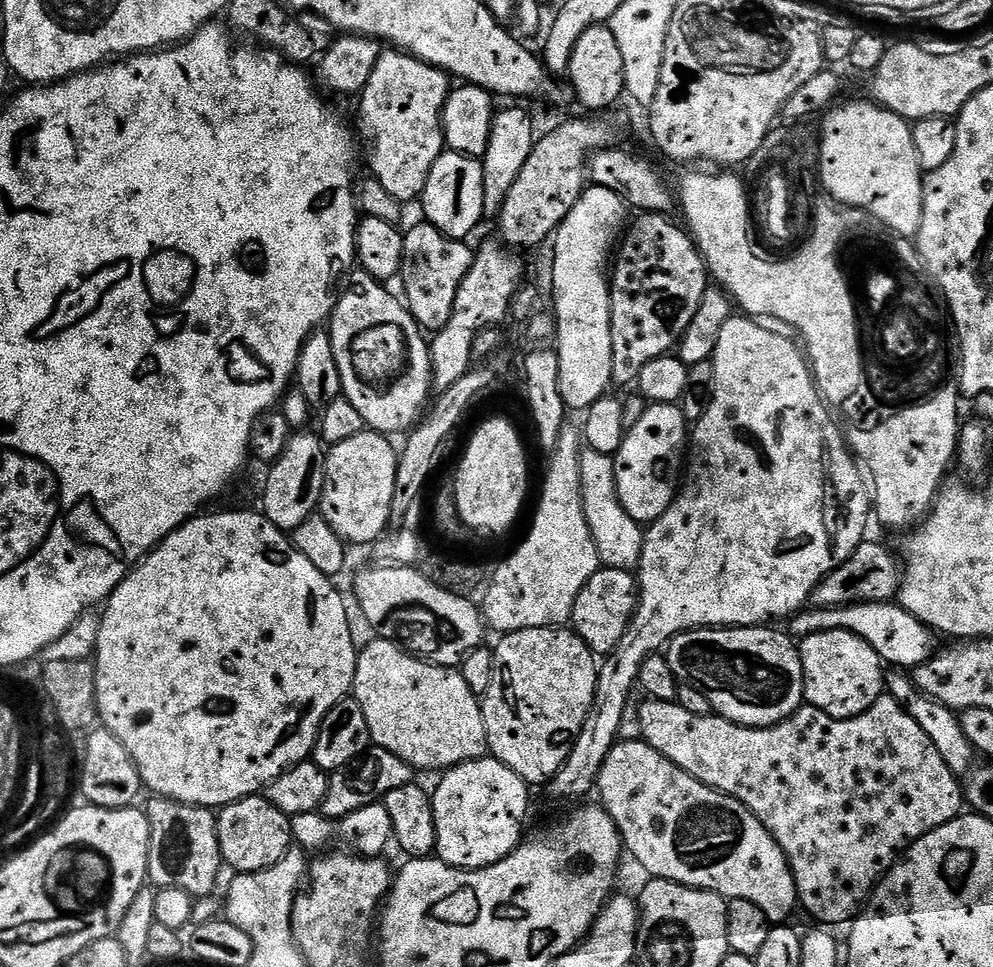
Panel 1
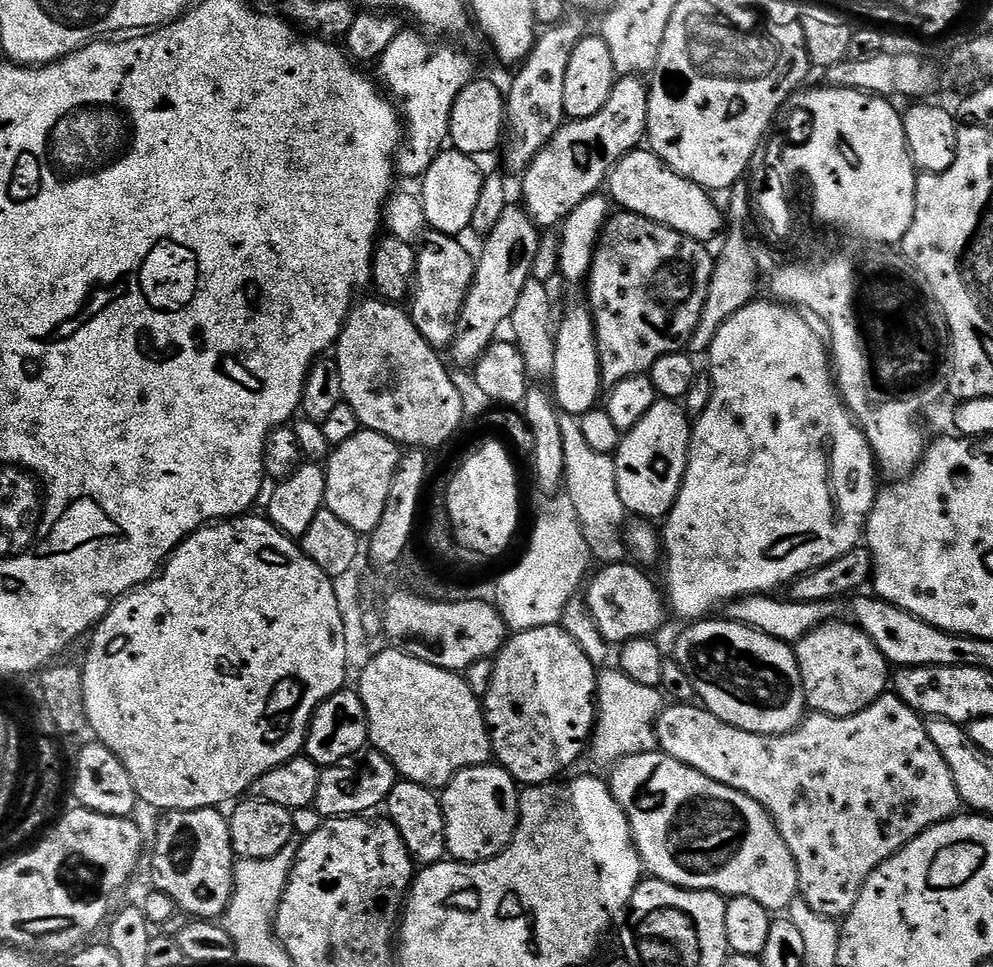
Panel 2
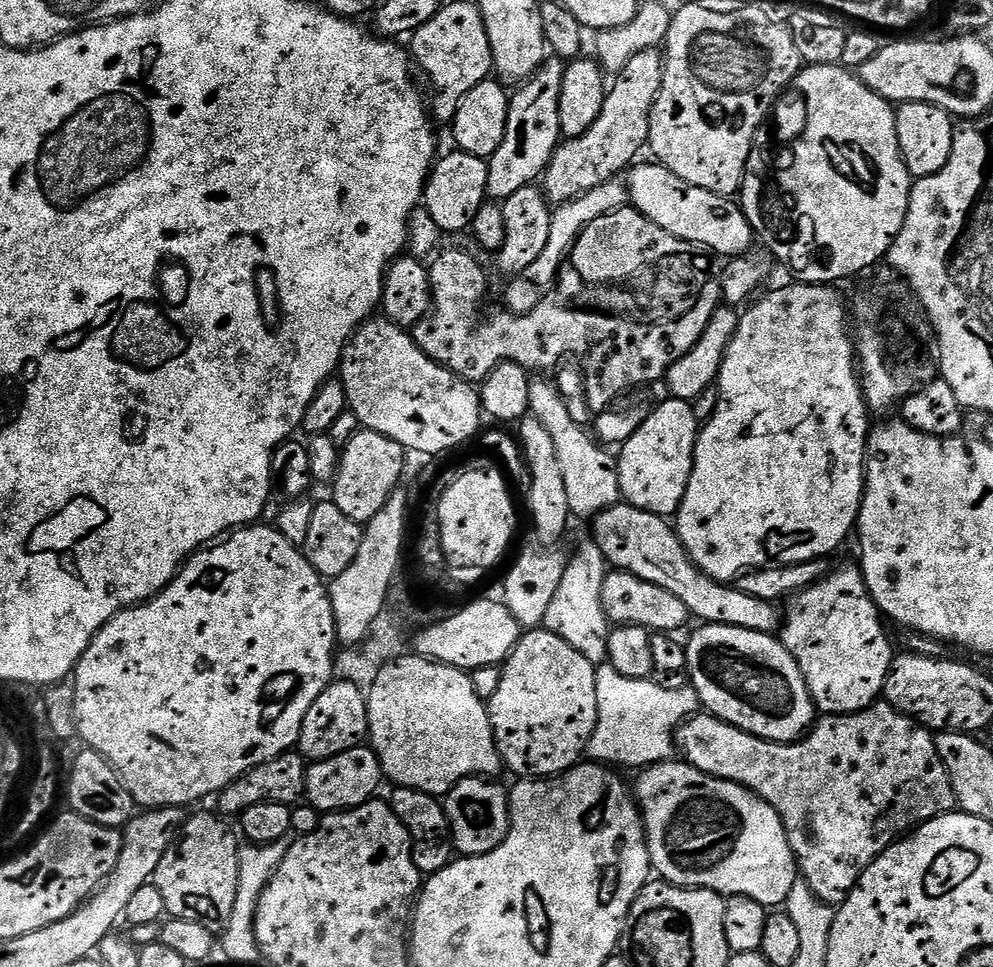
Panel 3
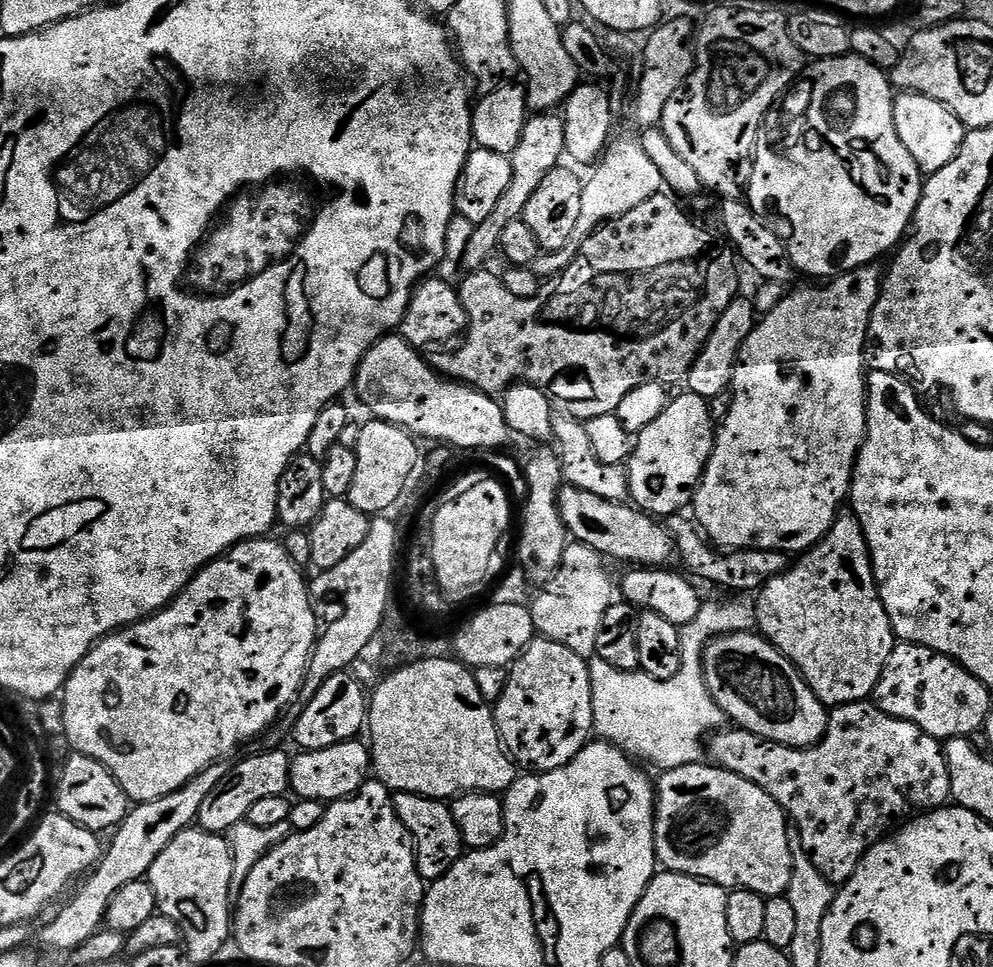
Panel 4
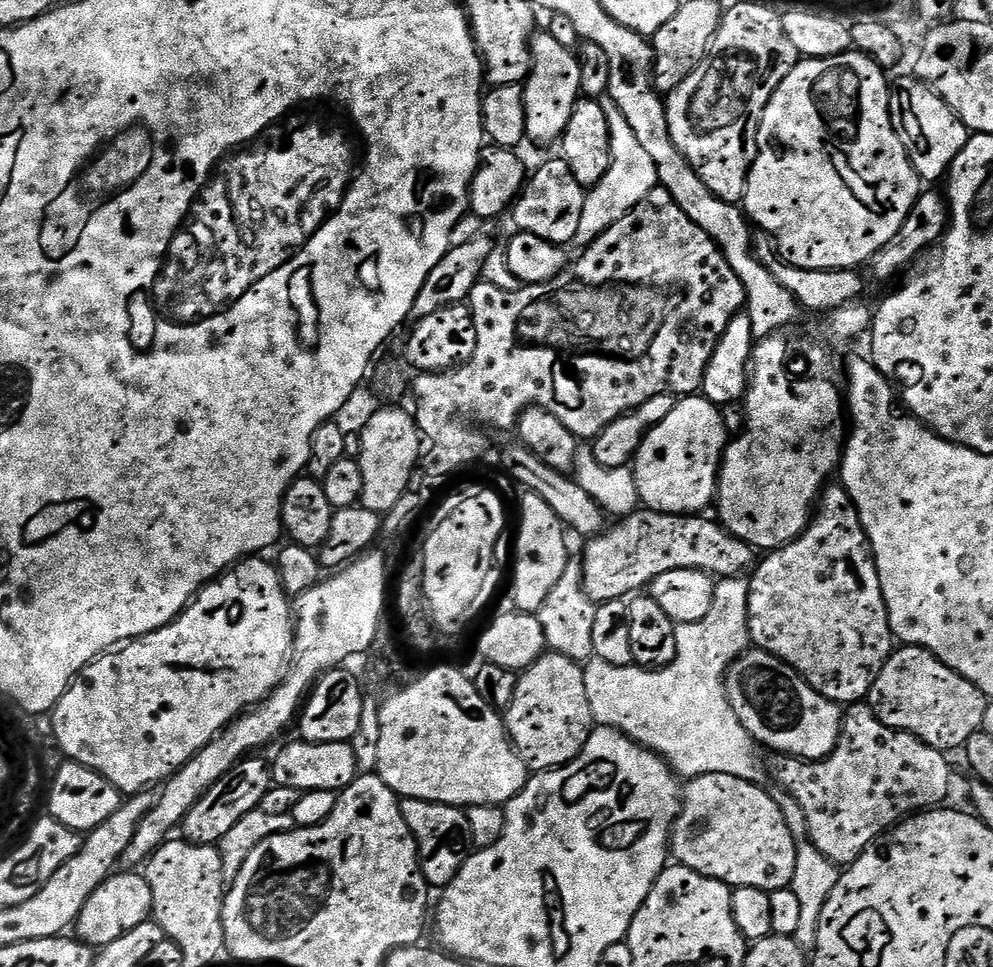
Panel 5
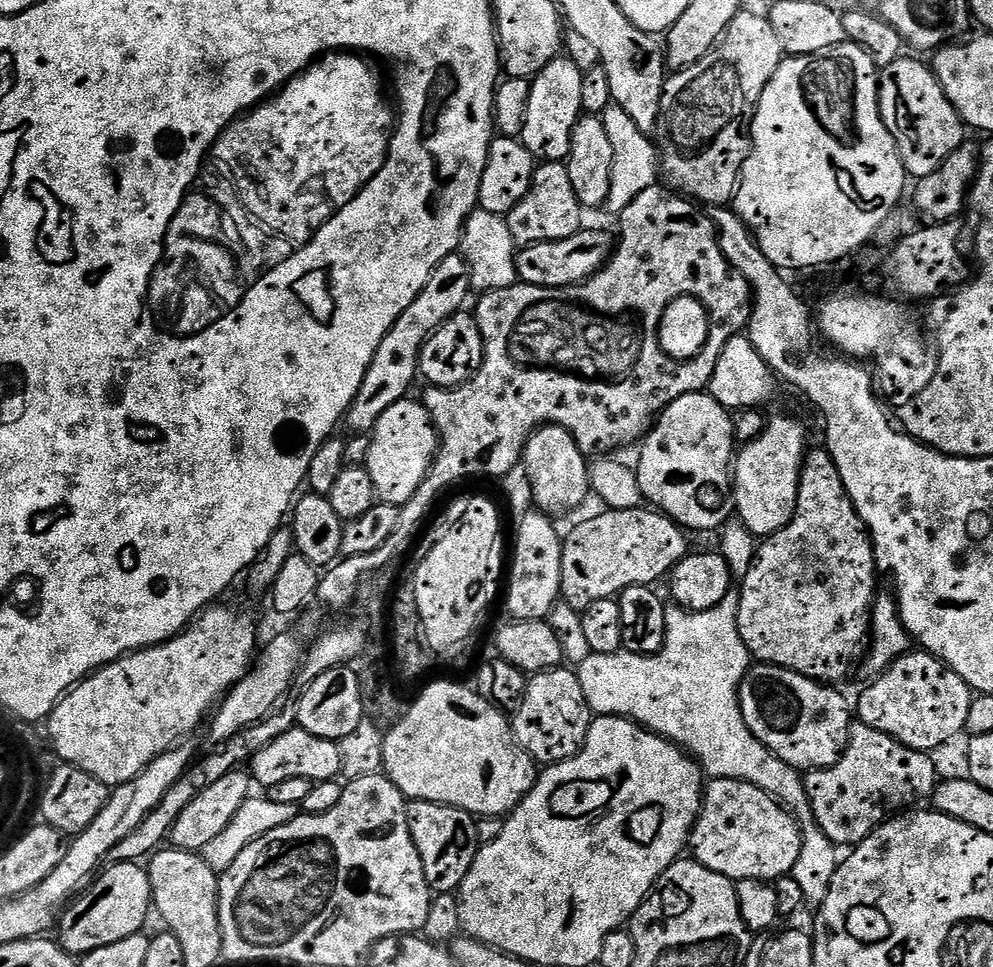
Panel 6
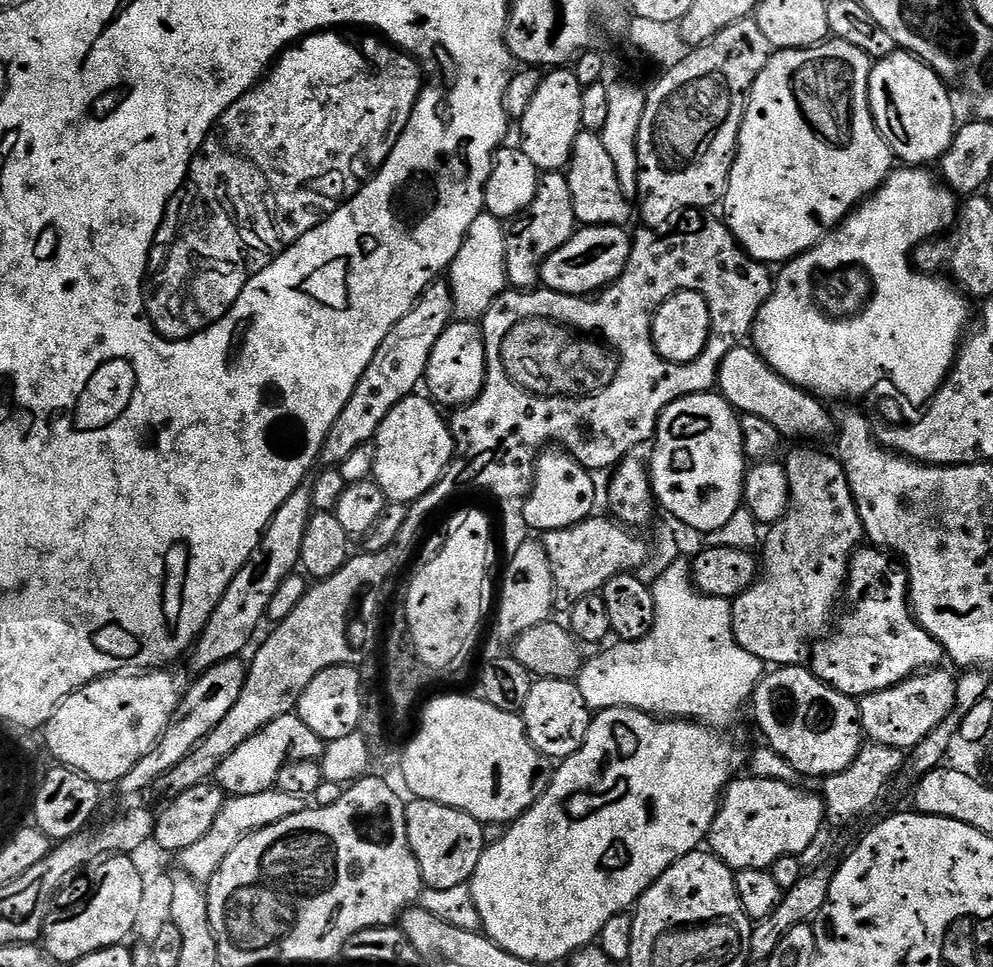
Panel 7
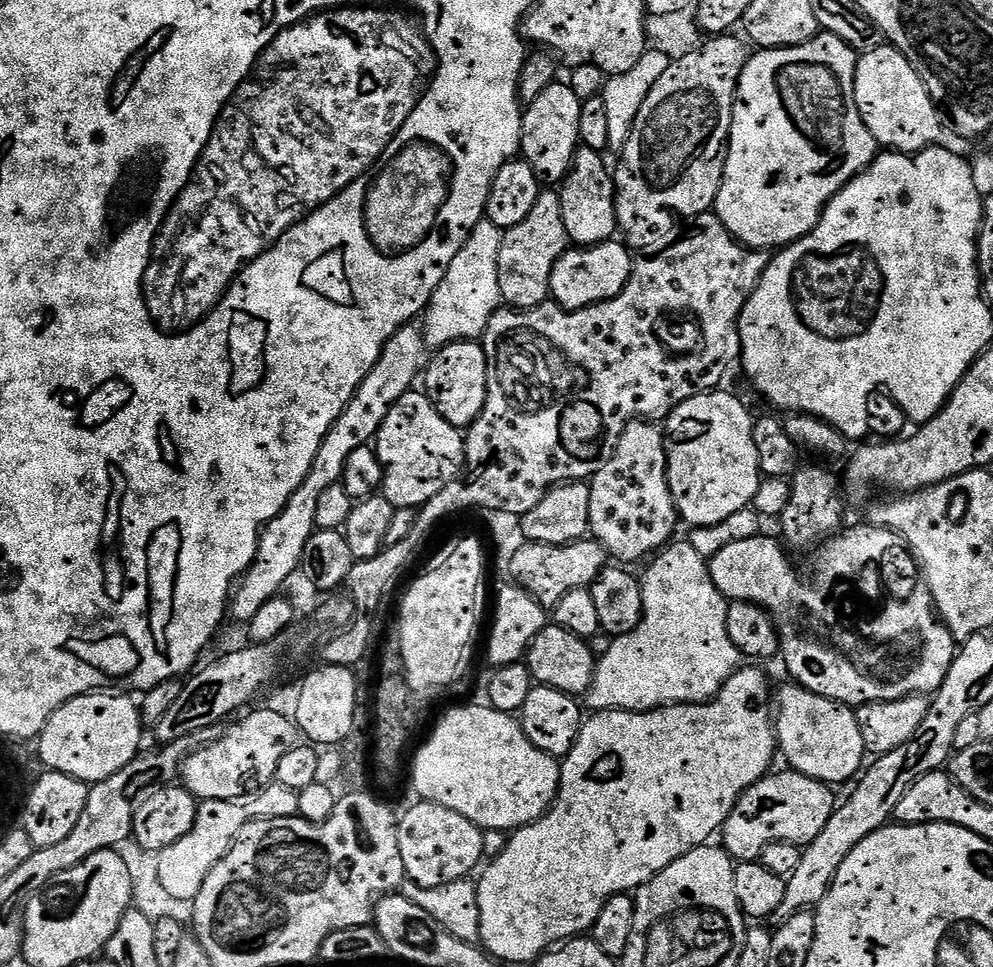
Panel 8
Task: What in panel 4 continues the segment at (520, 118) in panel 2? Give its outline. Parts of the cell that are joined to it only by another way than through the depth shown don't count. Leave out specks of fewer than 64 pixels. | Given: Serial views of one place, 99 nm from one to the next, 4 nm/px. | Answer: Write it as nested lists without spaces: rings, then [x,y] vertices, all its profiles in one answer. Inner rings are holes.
[[[536,114],[529,117],[524,123],[522,138],[519,139],[515,150],[510,157],[512,161],[512,176],[510,186],[506,194],[498,202],[498,206],[482,223],[475,225],[472,235],[468,237],[464,245],[463,267],[468,270],[480,270],[484,264],[501,247],[501,240],[506,229],[523,213],[524,204],[530,198],[530,194],[545,178],[545,174],[557,167],[565,155],[564,151],[564,122],[556,114]]]

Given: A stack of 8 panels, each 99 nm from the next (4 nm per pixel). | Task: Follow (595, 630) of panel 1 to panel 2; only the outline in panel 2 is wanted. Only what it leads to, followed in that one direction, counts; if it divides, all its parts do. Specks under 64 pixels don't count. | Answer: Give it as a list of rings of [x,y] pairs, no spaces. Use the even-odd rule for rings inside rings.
[[[632,562],[605,564],[599,571],[600,573],[592,581],[591,579],[587,581],[586,590],[588,586],[588,596],[586,595],[586,603],[588,612],[592,615],[606,643],[611,646],[619,646],[625,644],[627,640],[633,640],[639,636],[655,637],[657,635],[656,631],[664,624],[664,608],[666,612],[666,596],[658,587],[657,581],[655,584],[644,573],[647,571],[643,567],[637,566]]]

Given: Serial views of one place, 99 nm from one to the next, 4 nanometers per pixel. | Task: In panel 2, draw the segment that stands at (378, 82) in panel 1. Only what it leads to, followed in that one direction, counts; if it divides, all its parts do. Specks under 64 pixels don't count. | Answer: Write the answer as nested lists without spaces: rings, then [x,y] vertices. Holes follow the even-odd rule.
[[[400,31],[394,42],[386,46],[378,61],[378,80],[396,105],[404,126],[403,147],[396,153],[395,171],[399,175],[401,172],[404,176],[423,178],[449,143],[450,114],[454,110],[454,102],[458,102],[458,94],[462,94],[473,80],[474,72],[471,58],[462,49],[455,48],[452,45],[455,43],[441,42],[423,31],[415,31]]]

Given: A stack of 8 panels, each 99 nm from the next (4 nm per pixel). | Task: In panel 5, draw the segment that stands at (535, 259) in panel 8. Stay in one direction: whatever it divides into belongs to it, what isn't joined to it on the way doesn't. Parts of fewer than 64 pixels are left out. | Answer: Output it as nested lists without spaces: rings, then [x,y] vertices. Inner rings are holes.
[[[563,158],[548,160],[536,173],[527,177],[524,190],[510,209],[510,217],[519,231],[529,232],[552,244],[571,245],[578,234],[578,222],[582,222],[582,206],[586,190],[574,178]]]

